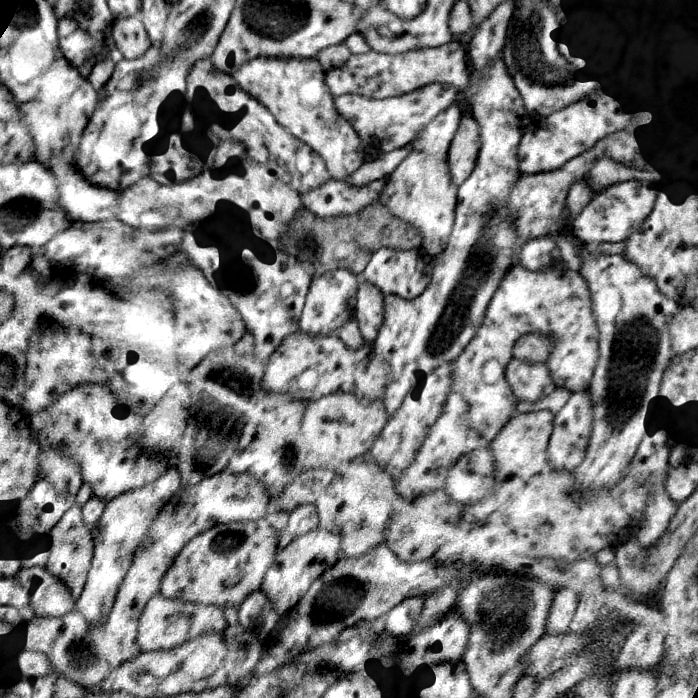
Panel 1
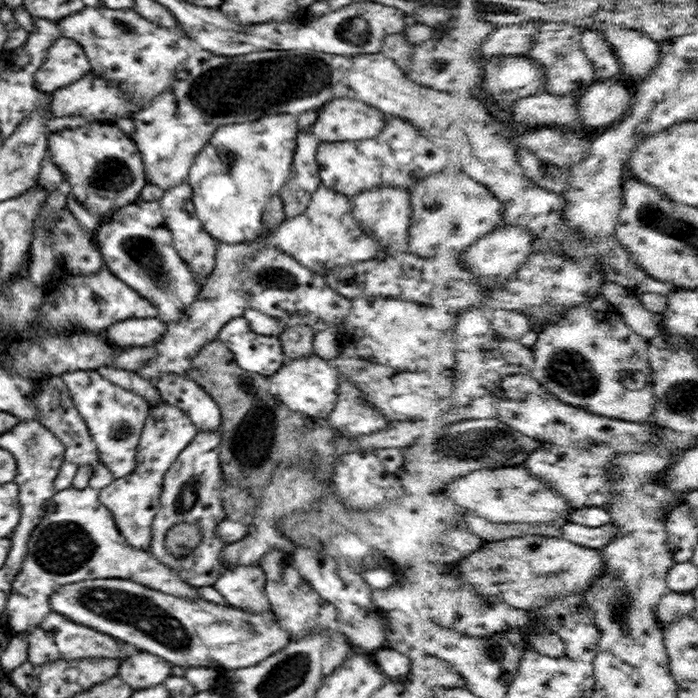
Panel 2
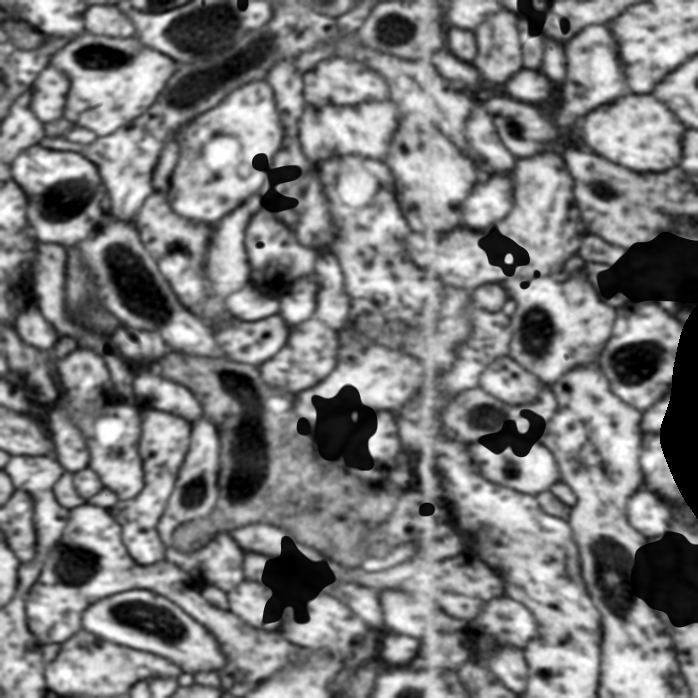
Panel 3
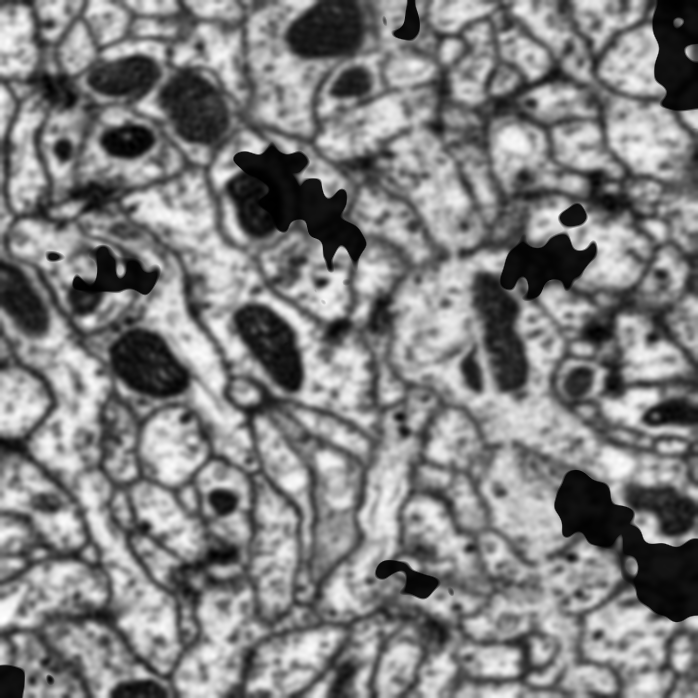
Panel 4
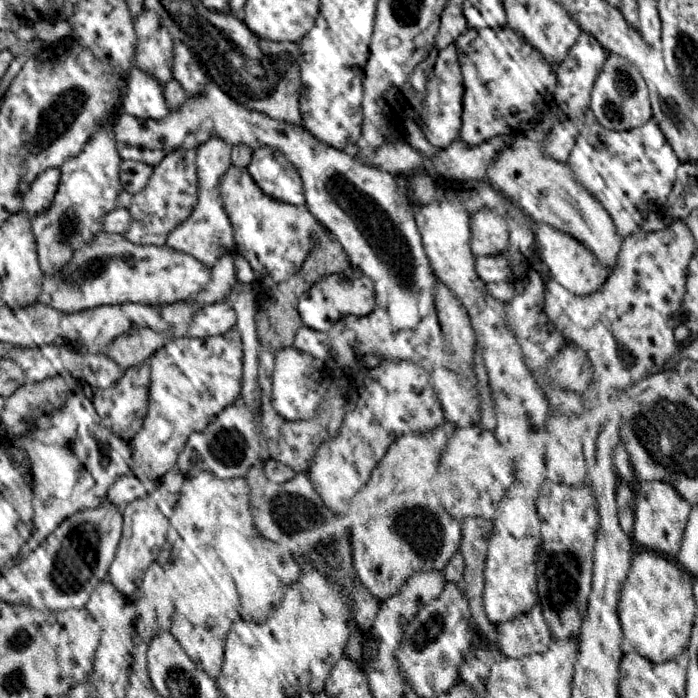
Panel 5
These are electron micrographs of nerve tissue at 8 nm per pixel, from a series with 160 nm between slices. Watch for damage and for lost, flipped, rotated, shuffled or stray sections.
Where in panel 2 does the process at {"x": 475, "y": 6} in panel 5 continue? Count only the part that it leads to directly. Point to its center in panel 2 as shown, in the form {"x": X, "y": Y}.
{"x": 65, "y": 62}

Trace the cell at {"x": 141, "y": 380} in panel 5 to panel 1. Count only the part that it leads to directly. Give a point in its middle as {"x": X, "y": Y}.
{"x": 172, "y": 159}

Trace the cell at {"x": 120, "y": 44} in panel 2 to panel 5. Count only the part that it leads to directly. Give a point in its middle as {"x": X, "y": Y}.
{"x": 530, "y": 13}

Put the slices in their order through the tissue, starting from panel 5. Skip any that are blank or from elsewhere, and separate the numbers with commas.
5, 1, 2, 3, 4

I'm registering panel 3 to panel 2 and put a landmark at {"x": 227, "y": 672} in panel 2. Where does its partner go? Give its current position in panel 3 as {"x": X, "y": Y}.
{"x": 233, "y": 679}

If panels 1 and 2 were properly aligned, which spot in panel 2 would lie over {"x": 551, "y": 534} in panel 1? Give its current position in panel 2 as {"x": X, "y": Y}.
{"x": 422, "y": 91}

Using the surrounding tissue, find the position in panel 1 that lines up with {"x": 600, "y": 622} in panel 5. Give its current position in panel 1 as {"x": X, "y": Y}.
{"x": 311, "y": 665}

